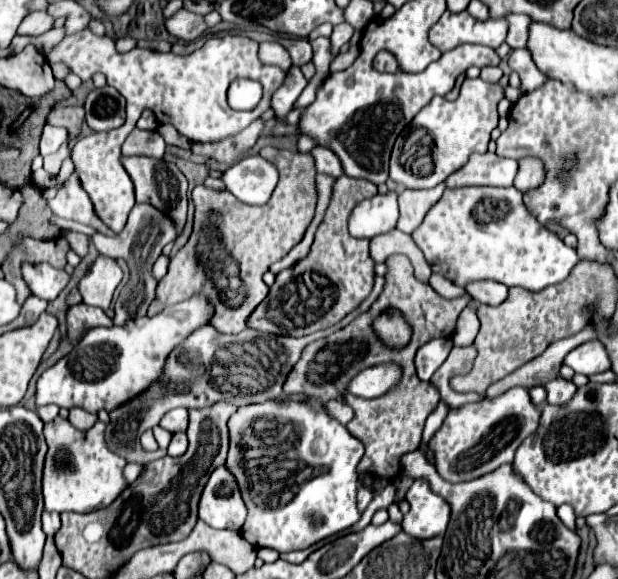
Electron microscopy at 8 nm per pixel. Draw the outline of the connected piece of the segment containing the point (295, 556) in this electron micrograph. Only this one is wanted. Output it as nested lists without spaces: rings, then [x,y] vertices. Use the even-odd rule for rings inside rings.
[[[316,543],[316,545],[312,545],[312,547],[308,547],[308,549],[300,549],[300,551],[290,551],[290,553],[282,553],[280,555],[280,559],[286,559],[286,561],[290,561],[290,563],[302,563],[310,553],[314,553],[316,549],[320,549],[324,543]]]

